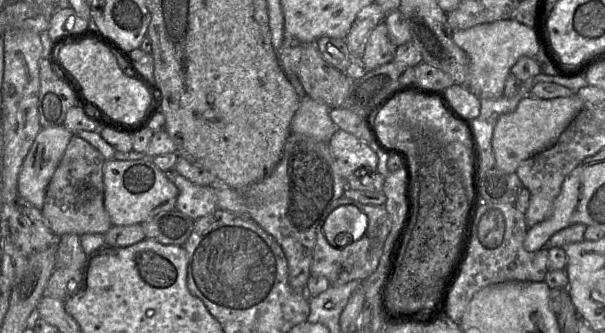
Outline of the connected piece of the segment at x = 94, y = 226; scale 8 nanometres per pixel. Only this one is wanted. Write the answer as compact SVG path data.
M76 135L71 137L47 187L44 205L41 210L49 228L58 238L65 234L75 234L80 237L86 234L101 234L105 236L113 226L104 207L103 174L105 162L103 155L89 142Z

